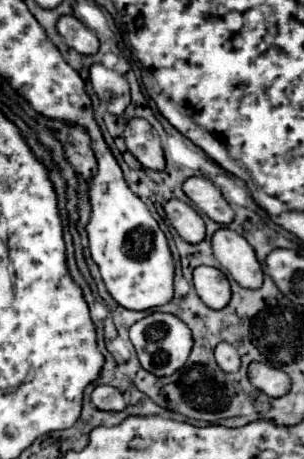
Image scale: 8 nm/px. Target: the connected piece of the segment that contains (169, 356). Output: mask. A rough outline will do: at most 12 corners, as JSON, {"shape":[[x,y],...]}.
{"shape":[[171,313],[133,323],[131,343],[157,377],[181,369],[191,329]]}

